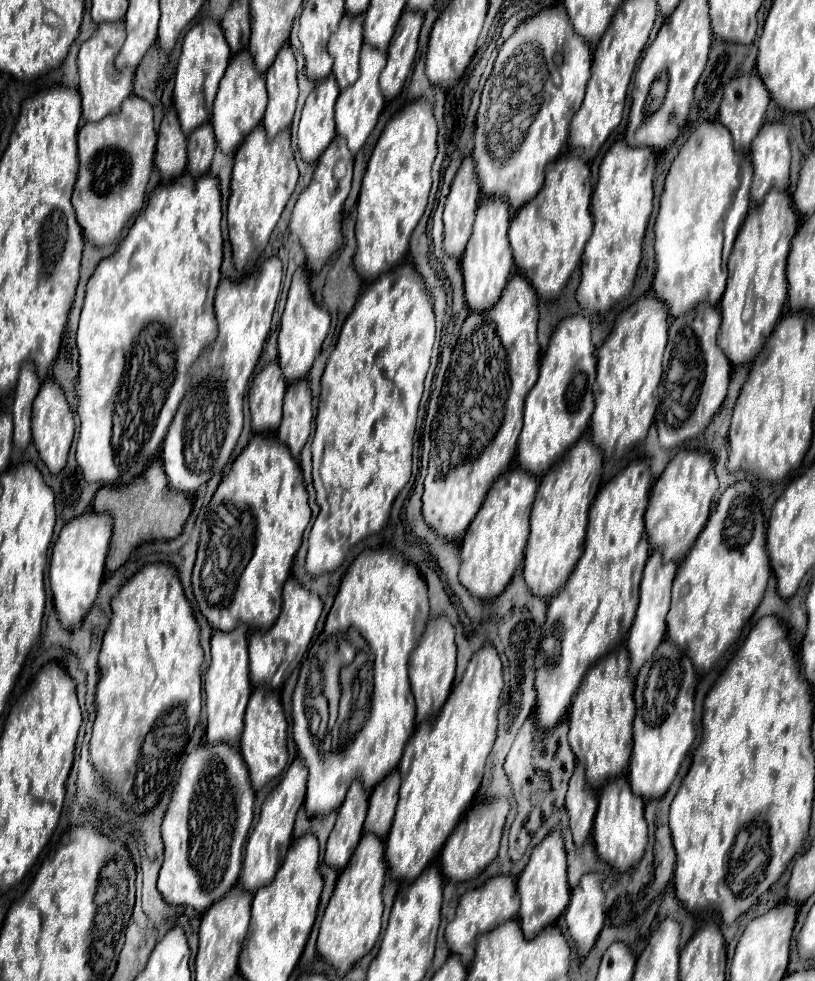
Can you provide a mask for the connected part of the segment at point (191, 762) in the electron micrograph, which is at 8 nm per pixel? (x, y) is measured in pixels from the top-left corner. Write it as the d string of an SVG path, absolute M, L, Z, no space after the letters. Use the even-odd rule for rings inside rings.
M200 744L184 760L178 784L174 786L172 800L162 820L164 864L158 876L158 892L168 904L192 906L196 912L204 912L216 900L220 900L236 882L242 868L242 846L254 816L254 790L248 780L248 768L240 756L240 750L230 744Z

